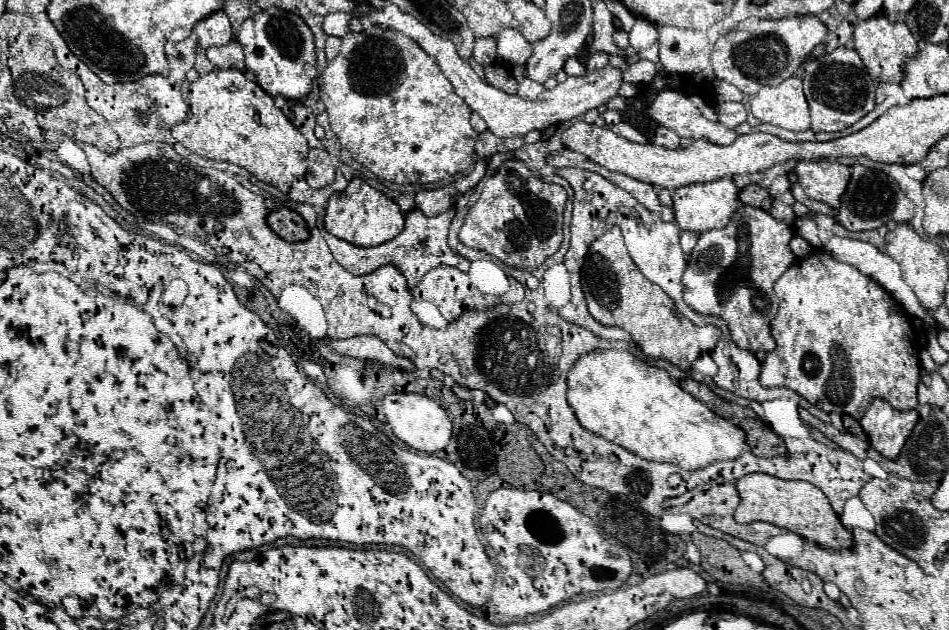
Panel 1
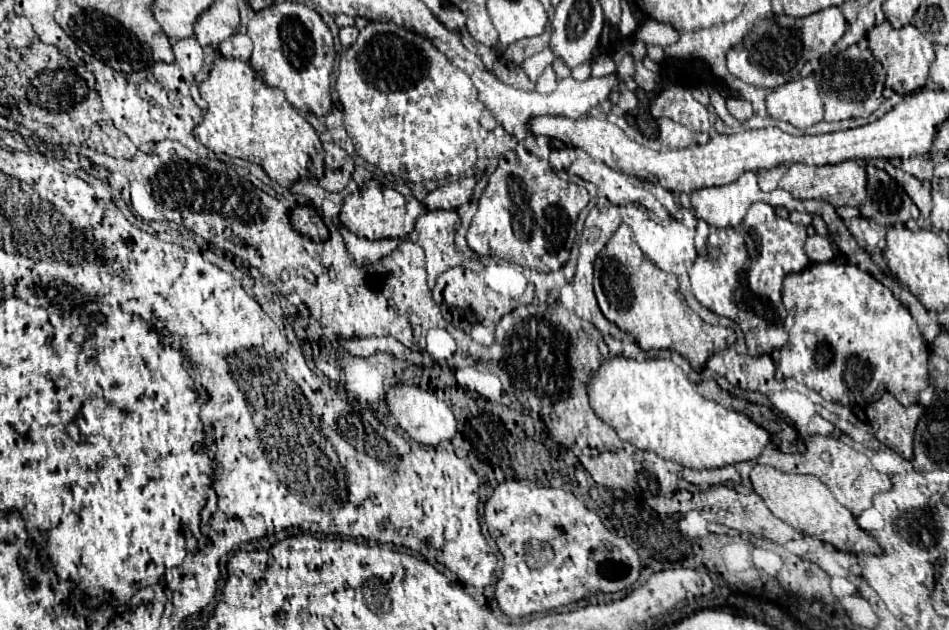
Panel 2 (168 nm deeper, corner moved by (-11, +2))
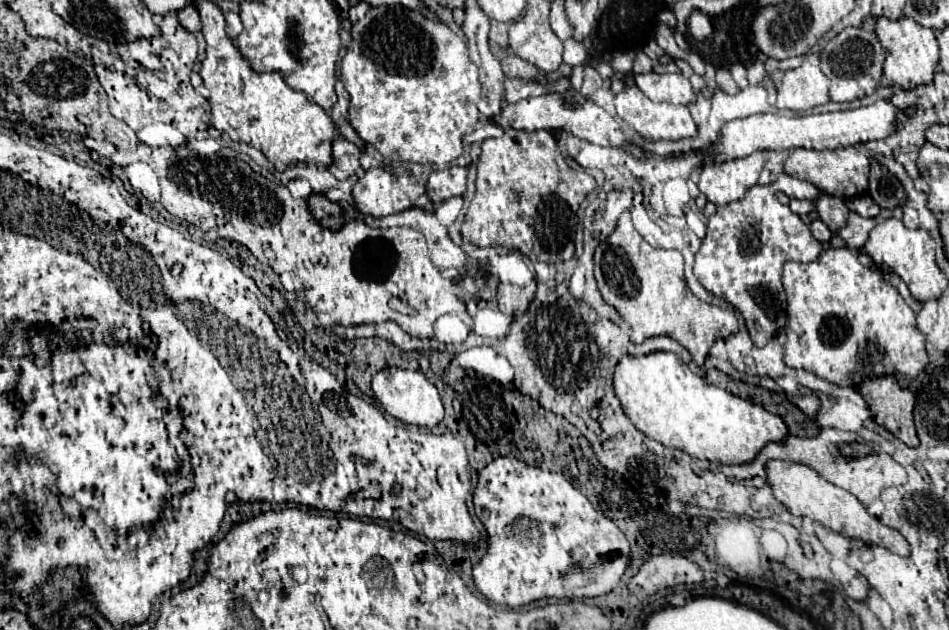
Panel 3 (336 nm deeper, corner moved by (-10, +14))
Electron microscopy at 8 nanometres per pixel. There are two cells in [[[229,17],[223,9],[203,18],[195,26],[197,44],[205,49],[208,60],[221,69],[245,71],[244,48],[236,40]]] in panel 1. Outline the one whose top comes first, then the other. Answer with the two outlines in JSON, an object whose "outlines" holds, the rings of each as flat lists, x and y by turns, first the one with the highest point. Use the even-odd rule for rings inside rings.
{"outlines":[[[223,9,220,12,214,12,195,26,194,34,197,36,197,44,203,49,228,44,235,38,234,30,231,27,229,17,225,15]],[[236,38,223,46,211,46,211,48,205,49,205,54,216,68,246,70,244,48]]]}

